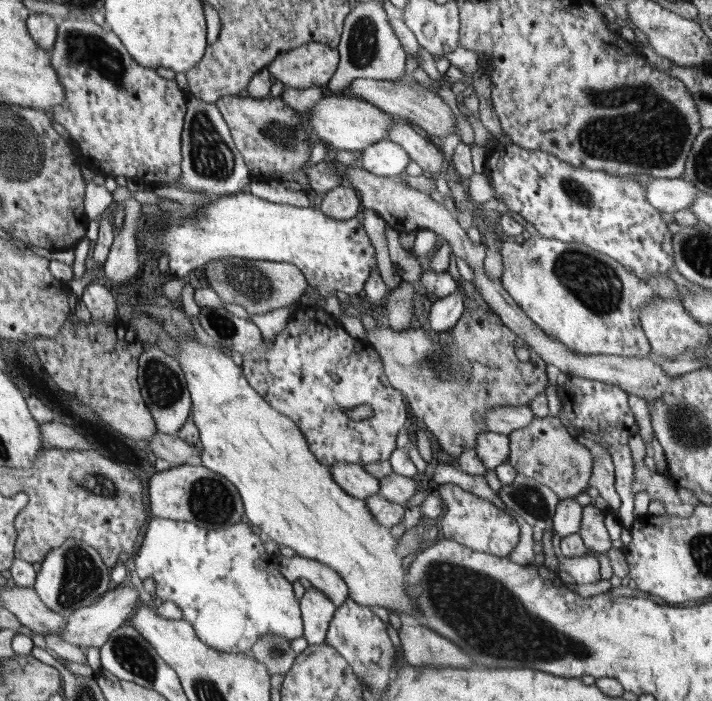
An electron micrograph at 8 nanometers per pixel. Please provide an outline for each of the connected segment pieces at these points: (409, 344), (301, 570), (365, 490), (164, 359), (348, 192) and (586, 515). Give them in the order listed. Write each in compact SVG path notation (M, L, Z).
M471 306L463 312L463 318L451 326L451 330L443 330L443 334L431 334L423 328L409 328L403 332L393 332L389 328L379 328L367 332L367 344L379 354L383 362L385 376L389 384L401 392L405 404L411 408L413 416L423 420L427 430L437 438L441 452L445 454L447 462L457 462L465 448L475 448L477 436L487 432L489 428L483 422L485 412L493 410L495 406L529 406L529 402L541 394L547 386L545 378L545 362L521 340L517 338L511 328L503 326L501 320L489 310L481 310Z
M295 554L295 558L279 556L279 564L281 564L281 572L287 578L287 582L297 582L299 578L309 580L311 586L321 590L333 602L335 608L343 606L345 600L349 598L345 580L335 570L331 570L329 566L325 566L321 562L315 562L315 560Z
M335 462L327 466L331 470L331 476L335 482L353 498L367 500L367 496L379 494L379 478L371 476L363 466L347 464L347 462Z
M157 346L143 350L139 356L139 390L151 410L151 418L155 420L159 434L177 434L191 416L191 392L187 390L187 380L179 362L161 352Z
M339 186L339 188L325 192L323 202L319 204L319 210L329 218L347 222L355 218L357 214L361 214L361 200L353 188Z
M595 504L583 506L581 512L581 526L577 530L577 534L583 538L583 544L587 546L587 550L593 554L605 554L611 548L611 536L609 530L605 526L609 512L597 510Z

